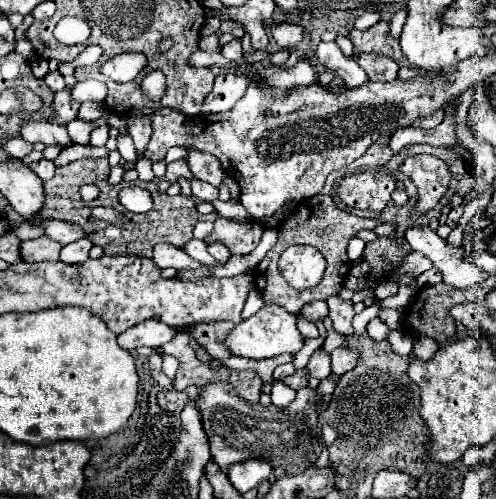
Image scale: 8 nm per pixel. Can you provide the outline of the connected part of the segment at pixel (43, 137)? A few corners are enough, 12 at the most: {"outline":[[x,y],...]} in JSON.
{"outline":[[24,121],[28,143],[68,145],[66,127],[54,121]]}

